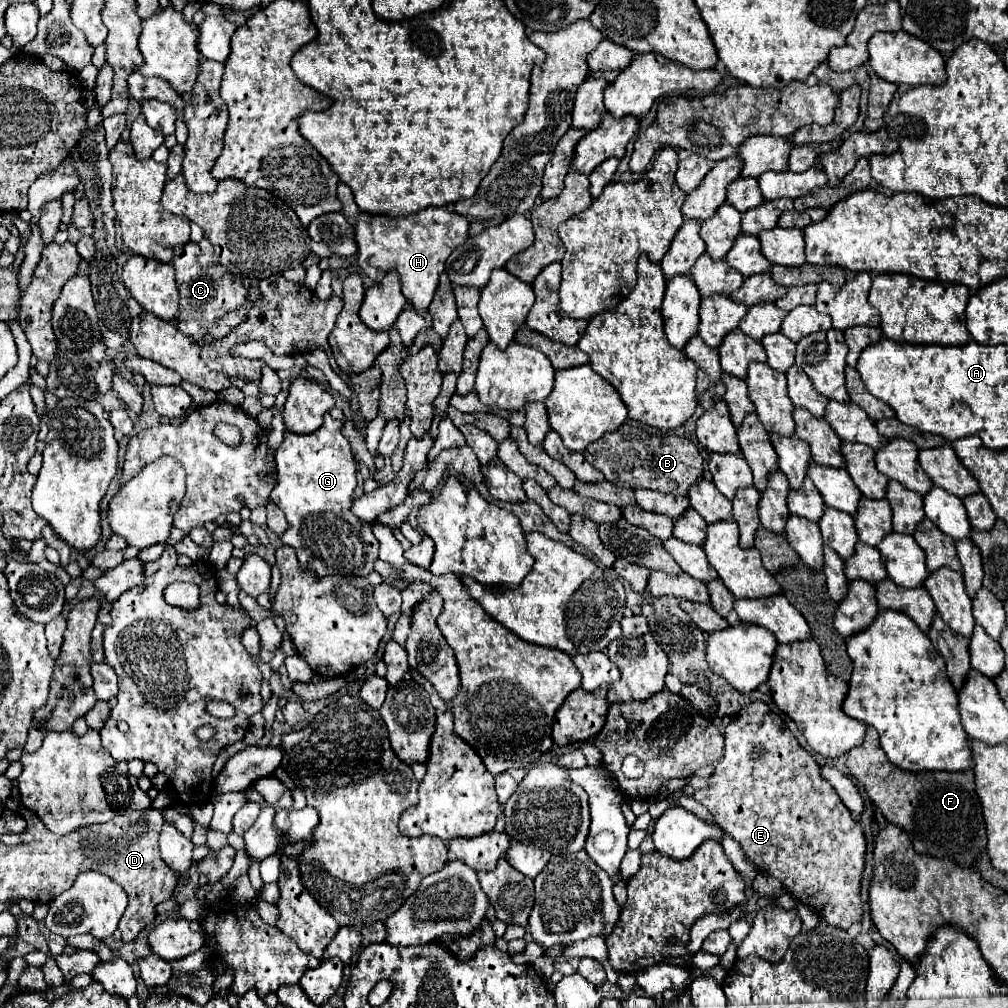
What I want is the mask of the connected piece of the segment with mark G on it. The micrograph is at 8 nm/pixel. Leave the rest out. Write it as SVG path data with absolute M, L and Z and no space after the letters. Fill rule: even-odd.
M326 413L322 427L314 433L298 435L284 431L284 441L276 451L276 487L270 493L270 501L286 513L288 529L280 535L280 539L282 543L296 549L298 561L302 565L310 565L320 577L338 573L368 577L368 573L374 569L374 561L378 559L378 539L374 537L370 525L358 521L350 511L352 491L356 489L356 465L350 443L340 433L340 427L342 423Z

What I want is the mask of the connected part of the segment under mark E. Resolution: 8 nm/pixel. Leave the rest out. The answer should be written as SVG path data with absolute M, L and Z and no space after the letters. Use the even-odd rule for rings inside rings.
M752 701L740 709L740 713L724 727L724 759L716 765L710 783L694 793L694 799L702 803L742 847L746 857L770 877L784 883L786 891L800 903L812 907L826 923L848 929L852 923L862 921L860 879L864 873L866 837L858 821L842 805L834 787L822 777L822 767L816 759L800 747L794 733L786 727L780 713L774 713L764 701ZM762 747L766 751L762 761L750 761L752 749Z

